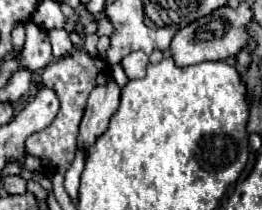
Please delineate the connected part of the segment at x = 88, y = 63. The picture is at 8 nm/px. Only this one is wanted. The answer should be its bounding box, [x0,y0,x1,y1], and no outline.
[25,49,111,173]

